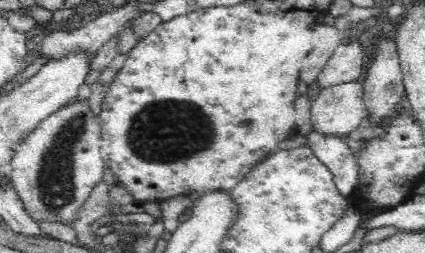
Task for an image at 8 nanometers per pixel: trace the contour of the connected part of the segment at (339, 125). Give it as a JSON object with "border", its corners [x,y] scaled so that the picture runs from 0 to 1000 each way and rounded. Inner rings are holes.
{"border":[[[849,316],[755,348],[729,435],[732,486],[751,522],[805,542],[835,518],[866,451]]]}

